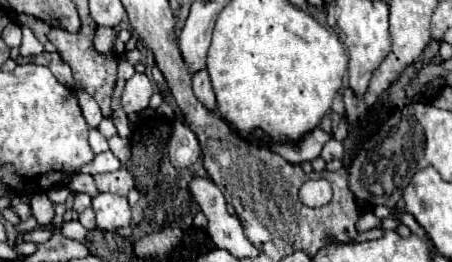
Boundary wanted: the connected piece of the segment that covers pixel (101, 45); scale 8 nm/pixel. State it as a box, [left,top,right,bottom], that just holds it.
[95,26,117,54]

